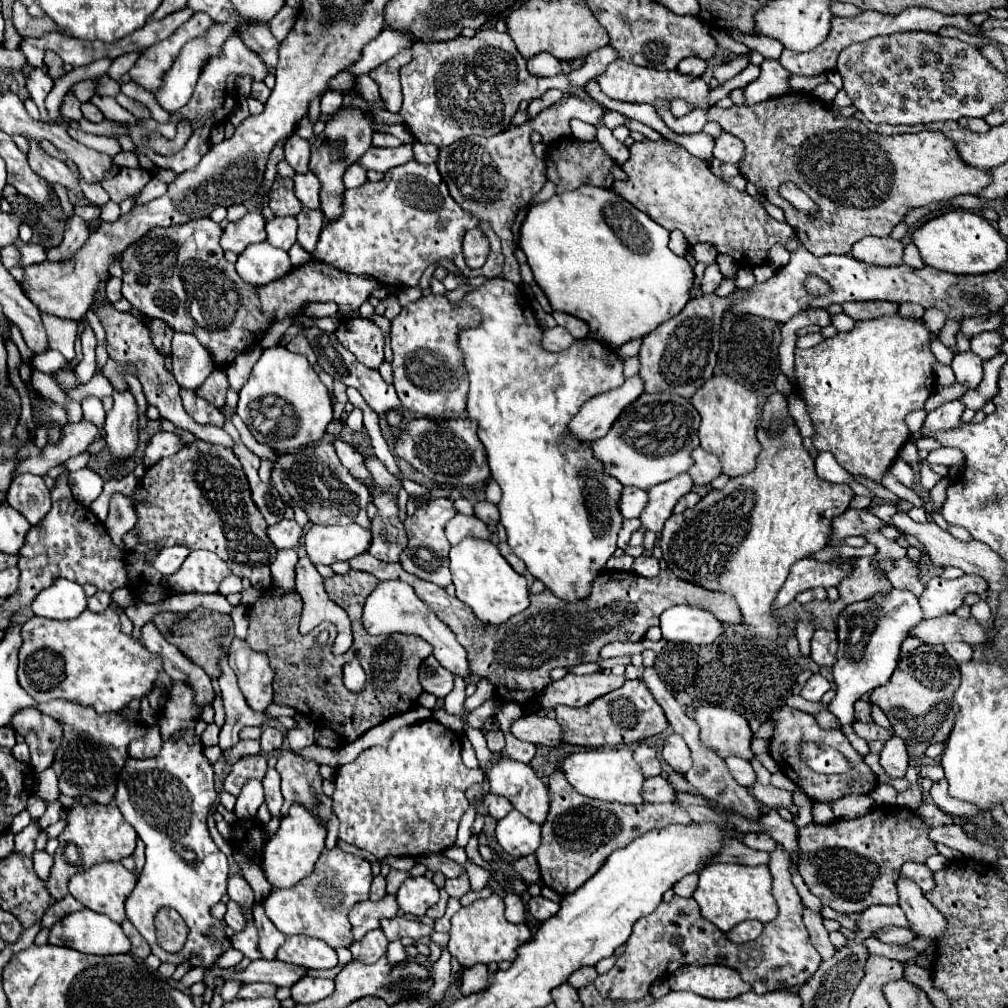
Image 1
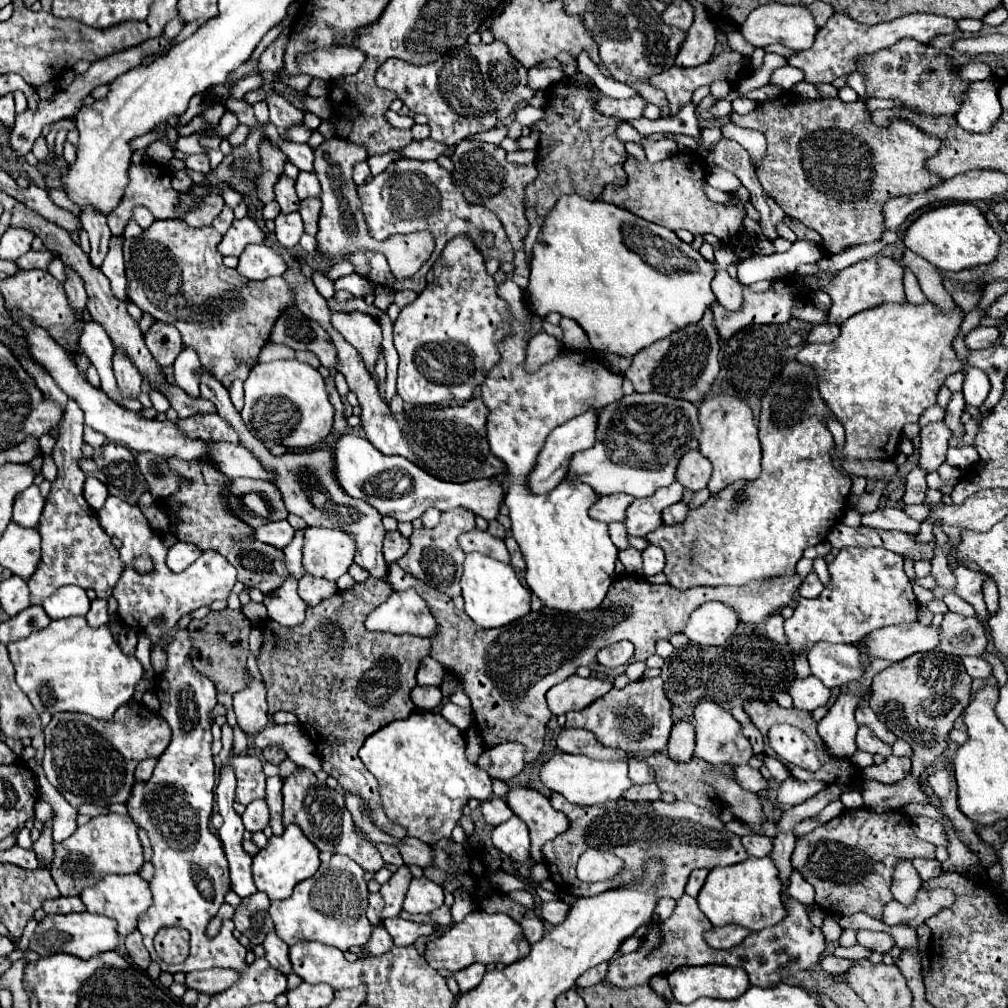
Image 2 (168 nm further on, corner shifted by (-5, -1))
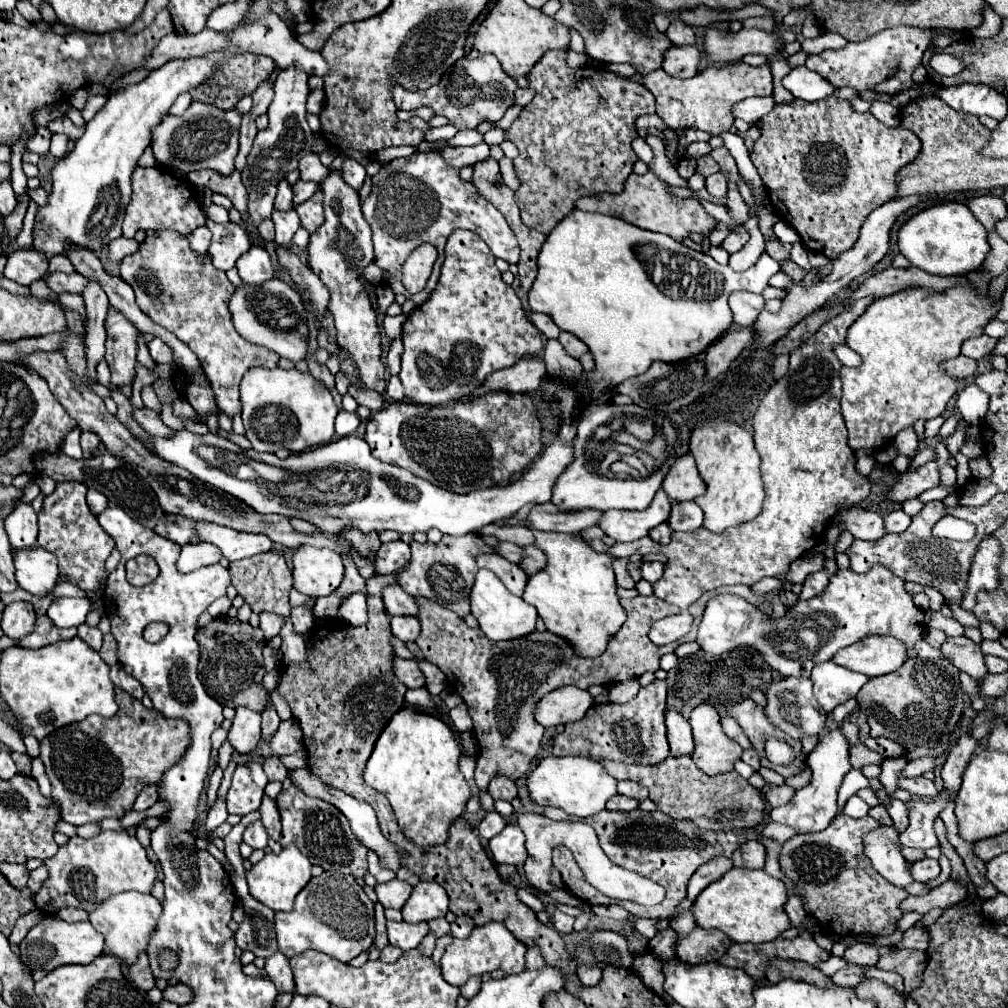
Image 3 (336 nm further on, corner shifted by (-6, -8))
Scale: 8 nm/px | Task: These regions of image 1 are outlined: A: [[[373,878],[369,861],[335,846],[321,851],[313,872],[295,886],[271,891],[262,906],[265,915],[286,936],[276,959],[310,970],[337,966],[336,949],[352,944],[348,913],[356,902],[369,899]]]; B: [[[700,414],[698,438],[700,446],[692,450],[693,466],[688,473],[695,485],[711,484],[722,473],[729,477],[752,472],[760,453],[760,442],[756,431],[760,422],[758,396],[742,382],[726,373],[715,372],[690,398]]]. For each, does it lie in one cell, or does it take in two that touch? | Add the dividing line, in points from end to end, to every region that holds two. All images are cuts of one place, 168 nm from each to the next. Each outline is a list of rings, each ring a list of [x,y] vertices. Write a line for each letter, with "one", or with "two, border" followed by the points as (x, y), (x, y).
A: two, border (286, 936), (305, 933), (323, 939), (335, 949)
B: two, border (700, 447), (717, 457), (720, 461), (722, 472)

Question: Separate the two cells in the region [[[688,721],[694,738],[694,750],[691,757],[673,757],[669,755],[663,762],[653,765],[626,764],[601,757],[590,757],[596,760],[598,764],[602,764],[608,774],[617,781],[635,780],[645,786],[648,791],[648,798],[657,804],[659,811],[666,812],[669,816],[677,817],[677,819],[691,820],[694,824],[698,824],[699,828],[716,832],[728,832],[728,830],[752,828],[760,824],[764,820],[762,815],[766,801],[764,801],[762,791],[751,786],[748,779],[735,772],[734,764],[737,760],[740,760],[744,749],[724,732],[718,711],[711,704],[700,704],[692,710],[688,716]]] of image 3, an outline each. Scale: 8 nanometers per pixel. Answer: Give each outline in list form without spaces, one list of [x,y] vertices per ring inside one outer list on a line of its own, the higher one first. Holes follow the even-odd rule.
[[[700,704],[688,716],[694,738],[693,759],[697,768],[709,776],[734,769],[743,748],[724,732],[721,717],[711,704]]]
[[[669,755],[663,762],[653,765],[626,764],[601,757],[590,757],[596,760],[598,764],[602,764],[608,774],[613,776],[617,781],[625,779],[635,780],[645,786],[648,791],[648,798],[657,804],[656,806],[659,811],[666,812],[669,816],[677,817],[677,819],[691,820],[694,824],[698,824],[699,828],[714,830],[716,832],[728,832],[728,830],[752,828],[764,820],[762,815],[766,801],[764,801],[762,791],[751,786],[748,779],[743,778],[738,772],[735,772],[735,769],[724,774],[709,776],[705,772],[702,772],[700,768],[697,768],[690,756],[673,757]]]

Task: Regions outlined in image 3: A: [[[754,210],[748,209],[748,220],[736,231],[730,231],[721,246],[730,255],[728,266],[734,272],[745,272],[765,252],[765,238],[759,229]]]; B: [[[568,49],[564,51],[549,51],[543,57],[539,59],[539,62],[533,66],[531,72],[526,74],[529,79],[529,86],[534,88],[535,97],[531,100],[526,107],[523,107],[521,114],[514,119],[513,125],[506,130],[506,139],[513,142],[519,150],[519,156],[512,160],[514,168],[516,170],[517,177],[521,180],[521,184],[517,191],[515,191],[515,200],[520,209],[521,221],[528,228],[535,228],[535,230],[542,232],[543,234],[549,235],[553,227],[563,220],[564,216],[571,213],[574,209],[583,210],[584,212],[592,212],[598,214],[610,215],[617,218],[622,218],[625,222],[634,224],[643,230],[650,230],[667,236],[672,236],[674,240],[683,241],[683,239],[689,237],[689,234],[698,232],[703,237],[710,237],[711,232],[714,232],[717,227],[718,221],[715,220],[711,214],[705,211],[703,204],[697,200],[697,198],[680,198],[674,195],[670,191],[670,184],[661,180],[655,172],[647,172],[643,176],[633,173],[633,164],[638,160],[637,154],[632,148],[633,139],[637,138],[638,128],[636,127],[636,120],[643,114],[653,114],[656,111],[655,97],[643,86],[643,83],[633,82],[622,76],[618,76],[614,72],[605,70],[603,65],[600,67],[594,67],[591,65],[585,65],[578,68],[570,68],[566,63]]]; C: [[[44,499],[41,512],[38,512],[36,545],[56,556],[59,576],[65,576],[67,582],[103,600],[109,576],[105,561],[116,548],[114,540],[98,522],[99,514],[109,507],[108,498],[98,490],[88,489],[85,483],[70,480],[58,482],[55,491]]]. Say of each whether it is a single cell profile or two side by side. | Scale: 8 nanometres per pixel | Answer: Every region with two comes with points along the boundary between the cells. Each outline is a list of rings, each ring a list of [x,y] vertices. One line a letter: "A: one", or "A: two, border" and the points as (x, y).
A: two, border (742, 224), (748, 233), (748, 239), (740, 249), (730, 255)
B: two, border (632, 173), (626, 178), (619, 193), (602, 192), (583, 196), (575, 203), (576, 208)
C: two, border (88, 489), (85, 492), (85, 501), (90, 511), (97, 517)

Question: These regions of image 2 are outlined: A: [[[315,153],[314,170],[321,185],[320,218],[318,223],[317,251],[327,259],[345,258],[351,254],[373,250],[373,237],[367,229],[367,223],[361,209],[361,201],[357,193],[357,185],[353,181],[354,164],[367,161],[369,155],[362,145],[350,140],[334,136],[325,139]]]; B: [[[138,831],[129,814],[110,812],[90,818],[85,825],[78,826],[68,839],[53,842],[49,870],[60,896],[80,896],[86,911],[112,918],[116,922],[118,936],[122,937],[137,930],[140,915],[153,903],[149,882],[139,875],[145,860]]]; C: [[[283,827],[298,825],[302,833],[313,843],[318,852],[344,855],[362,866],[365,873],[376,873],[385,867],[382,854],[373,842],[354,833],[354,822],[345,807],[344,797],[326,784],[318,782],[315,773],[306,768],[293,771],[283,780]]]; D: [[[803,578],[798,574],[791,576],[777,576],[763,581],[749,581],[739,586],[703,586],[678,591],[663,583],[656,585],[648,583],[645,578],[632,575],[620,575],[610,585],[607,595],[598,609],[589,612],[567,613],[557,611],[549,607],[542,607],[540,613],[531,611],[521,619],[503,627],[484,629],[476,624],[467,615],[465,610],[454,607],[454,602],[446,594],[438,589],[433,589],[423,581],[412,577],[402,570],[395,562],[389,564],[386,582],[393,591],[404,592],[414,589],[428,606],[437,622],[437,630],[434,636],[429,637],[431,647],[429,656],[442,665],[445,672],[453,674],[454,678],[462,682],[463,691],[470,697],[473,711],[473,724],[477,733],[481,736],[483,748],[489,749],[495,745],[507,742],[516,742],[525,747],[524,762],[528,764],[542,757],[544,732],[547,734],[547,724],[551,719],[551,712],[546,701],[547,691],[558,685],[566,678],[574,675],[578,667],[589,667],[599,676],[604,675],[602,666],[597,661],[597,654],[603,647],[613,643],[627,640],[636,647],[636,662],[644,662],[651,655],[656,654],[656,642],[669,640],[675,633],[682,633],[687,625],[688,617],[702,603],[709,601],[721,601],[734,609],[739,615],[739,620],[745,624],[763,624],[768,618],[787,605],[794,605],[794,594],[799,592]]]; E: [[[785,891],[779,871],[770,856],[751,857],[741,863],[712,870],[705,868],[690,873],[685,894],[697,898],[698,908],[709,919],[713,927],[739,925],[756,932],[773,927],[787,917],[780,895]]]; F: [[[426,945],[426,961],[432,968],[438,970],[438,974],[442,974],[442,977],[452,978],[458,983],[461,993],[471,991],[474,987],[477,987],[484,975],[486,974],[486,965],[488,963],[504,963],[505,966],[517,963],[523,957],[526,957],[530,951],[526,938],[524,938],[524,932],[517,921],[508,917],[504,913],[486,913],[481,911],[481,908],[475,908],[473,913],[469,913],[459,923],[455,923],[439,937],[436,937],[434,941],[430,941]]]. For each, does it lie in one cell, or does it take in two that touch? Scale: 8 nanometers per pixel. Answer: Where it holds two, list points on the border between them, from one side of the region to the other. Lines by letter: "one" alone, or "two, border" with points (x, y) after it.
A: one
B: two, border (138, 874), (108, 874), (94, 884), (84, 888), (80, 895)
C: one
D: one
E: two, border (709, 870), (696, 895), (697, 897)
F: two, border (485, 966), (481, 962), (473, 962), (457, 971), (443, 968), (438, 970)

